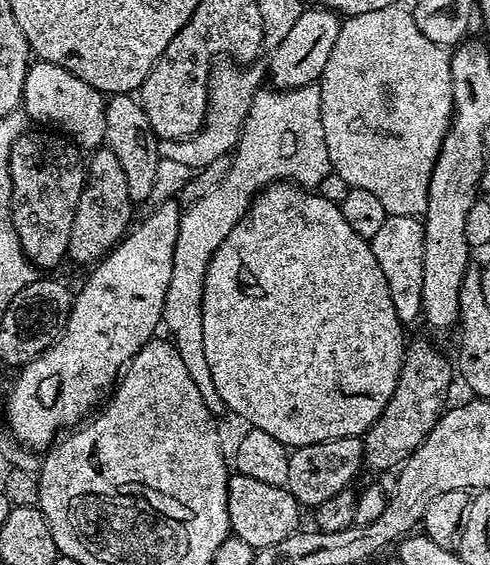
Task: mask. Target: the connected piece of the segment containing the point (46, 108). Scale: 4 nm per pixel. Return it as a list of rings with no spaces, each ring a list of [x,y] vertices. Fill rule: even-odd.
[[[38,60],[26,69],[21,107],[27,117],[33,123],[34,120],[38,123],[35,125],[45,126],[69,138],[79,149],[97,150],[103,147],[106,138],[106,101],[107,97],[88,86],[88,82],[52,62]]]

